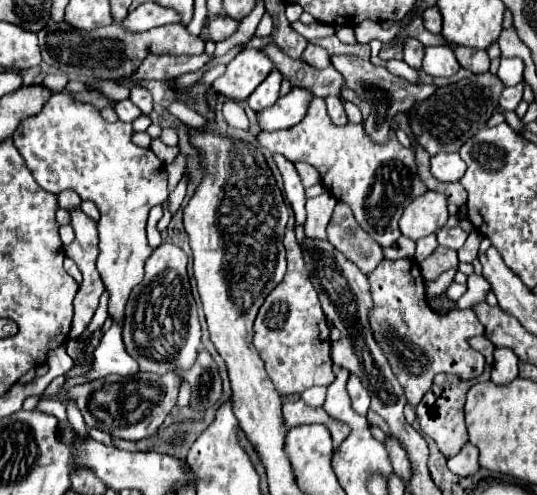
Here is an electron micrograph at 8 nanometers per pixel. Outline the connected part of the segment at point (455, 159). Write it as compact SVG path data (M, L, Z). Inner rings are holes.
M437 154L431 158L431 174L441 182L457 182L465 174L465 162L459 154Z

